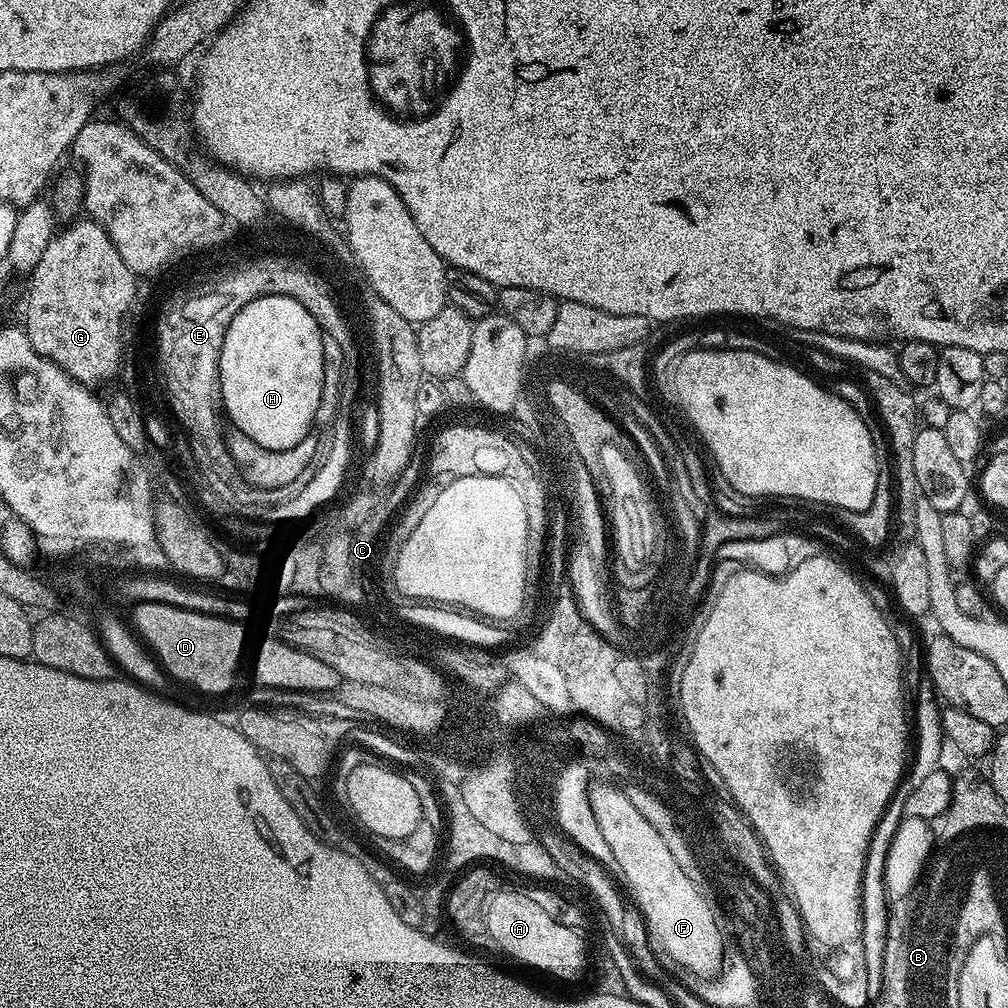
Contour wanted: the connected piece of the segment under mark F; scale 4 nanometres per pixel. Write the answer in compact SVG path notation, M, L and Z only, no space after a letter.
M596 782L589 787L588 794L602 838L609 844L621 867L635 907L648 923L649 933L662 952L664 947L663 955L669 961L688 964L698 976L707 975L708 968L719 969L723 960L723 940L718 930L710 927L713 918L708 915L709 909L704 908L705 899L685 882L685 865L673 857L673 847L662 842L662 834L658 834L656 827L634 810L623 787L612 782Z

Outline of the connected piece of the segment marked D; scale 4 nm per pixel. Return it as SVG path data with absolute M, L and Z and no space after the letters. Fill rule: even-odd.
M137 604L131 610L139 639L151 649L164 672L169 677L177 676L193 684L200 692L228 694L240 686L236 684L243 682L248 668L252 671L251 683L256 686L328 694L328 691L331 693L342 684L342 678L334 666L322 662L322 658L314 658L314 654L283 644L281 640L264 638L261 644L252 648L248 641L248 628L243 623L222 616L187 612L165 604ZM251 648L252 657L248 660Z

